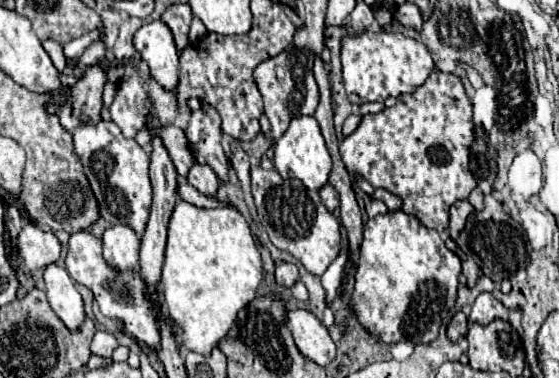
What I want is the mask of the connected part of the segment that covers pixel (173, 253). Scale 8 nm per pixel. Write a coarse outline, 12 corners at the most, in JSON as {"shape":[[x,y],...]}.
{"shape":[[177,203],[163,305],[209,357],[255,299],[261,255],[235,207]]}

